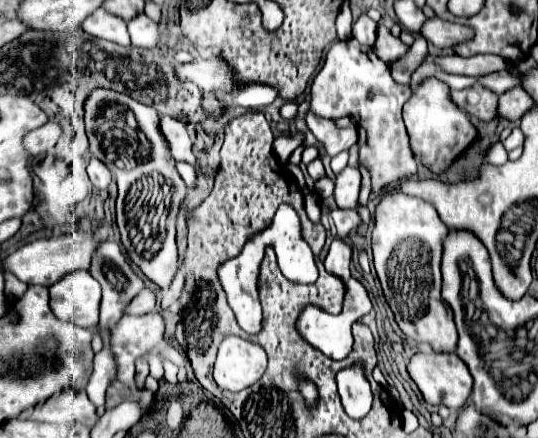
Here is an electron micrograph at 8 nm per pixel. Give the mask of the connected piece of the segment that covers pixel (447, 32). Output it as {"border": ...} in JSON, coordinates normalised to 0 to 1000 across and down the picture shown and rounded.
{"border":[[[816,39],[790,43],[790,53],[783,62],[783,80],[797,98],[805,98],[809,107],[842,107],[842,103],[849,103],[857,94],[879,89],[879,71],[872,62],[823,48]]]}

